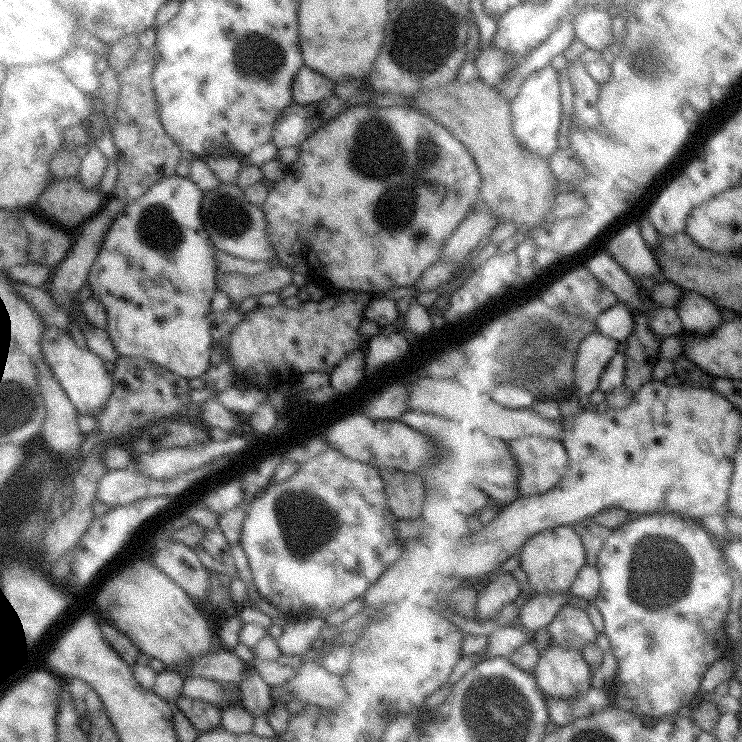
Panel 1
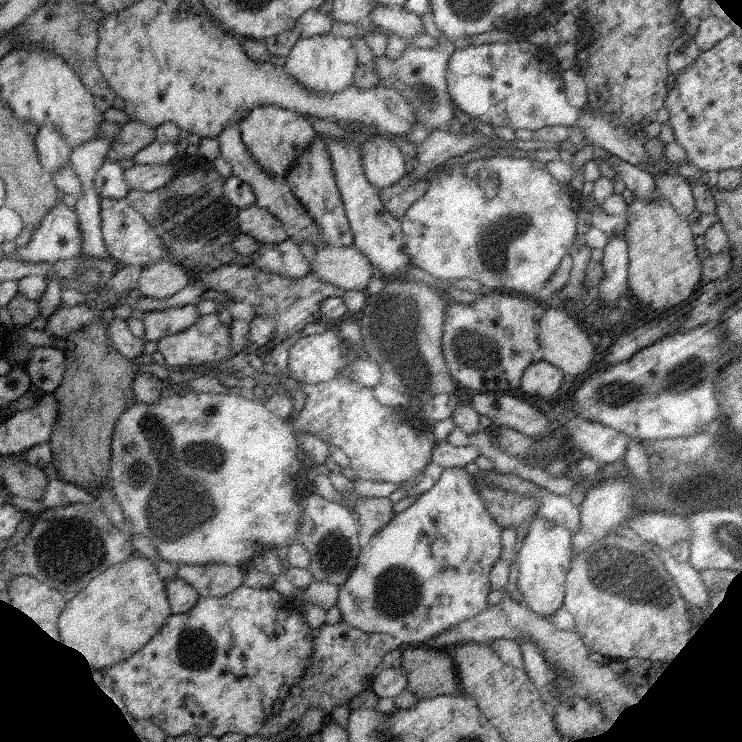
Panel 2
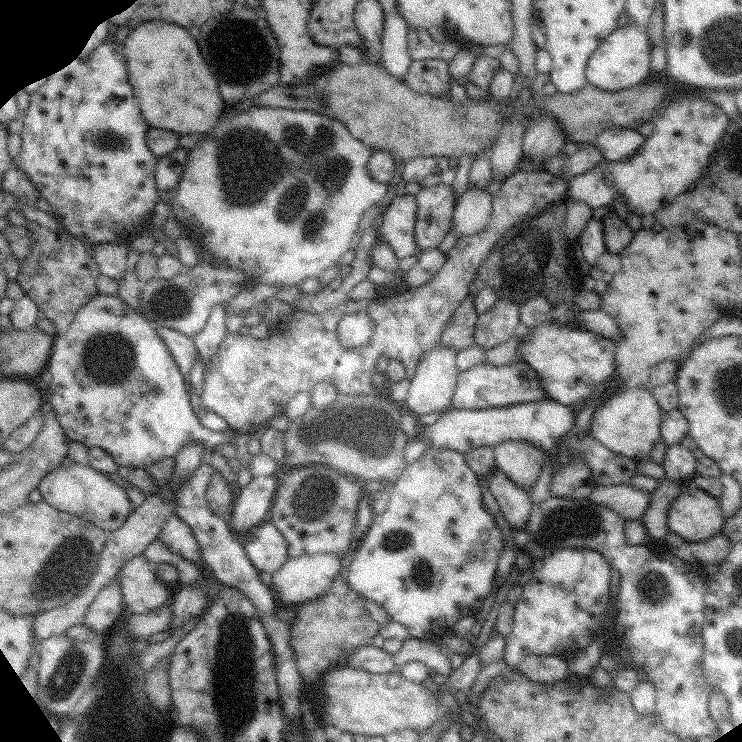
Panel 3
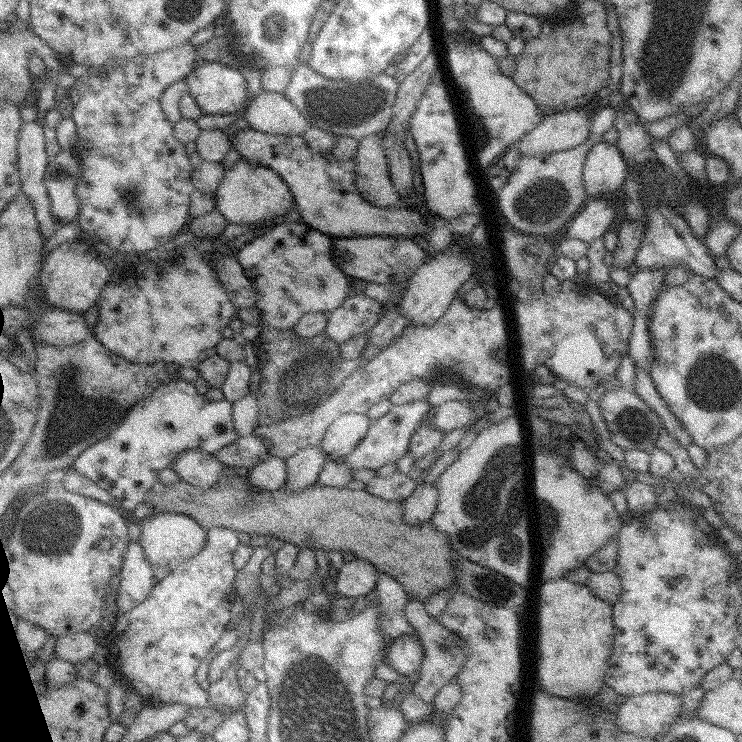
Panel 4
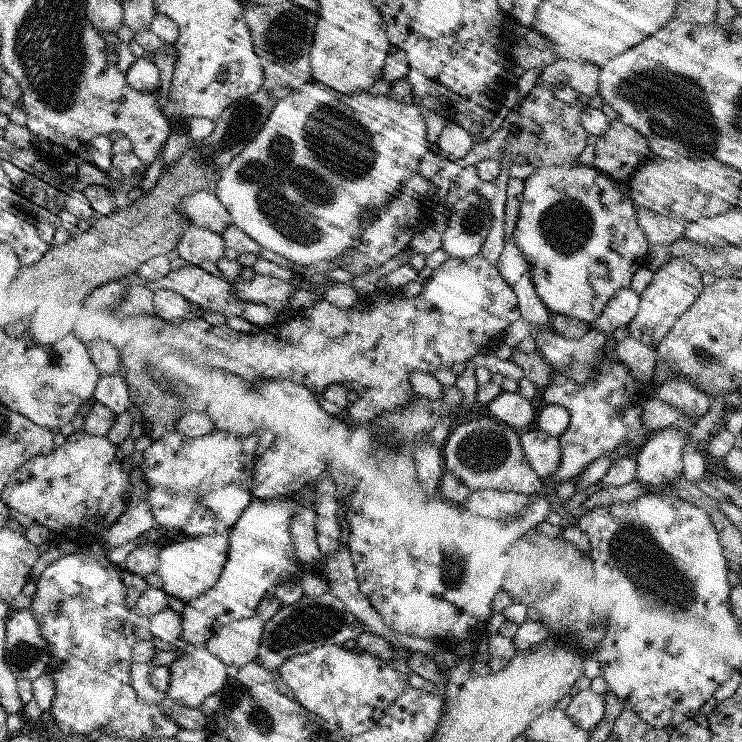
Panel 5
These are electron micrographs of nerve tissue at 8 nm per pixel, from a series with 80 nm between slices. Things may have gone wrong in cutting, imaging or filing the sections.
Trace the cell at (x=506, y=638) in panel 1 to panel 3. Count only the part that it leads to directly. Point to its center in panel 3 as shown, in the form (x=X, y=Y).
(x=653, y=522)

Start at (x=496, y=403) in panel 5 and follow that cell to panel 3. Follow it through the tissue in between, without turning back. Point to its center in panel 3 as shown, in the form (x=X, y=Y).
(x=253, y=507)

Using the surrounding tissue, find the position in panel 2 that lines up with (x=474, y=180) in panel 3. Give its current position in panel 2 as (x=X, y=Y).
(x=129, y=288)

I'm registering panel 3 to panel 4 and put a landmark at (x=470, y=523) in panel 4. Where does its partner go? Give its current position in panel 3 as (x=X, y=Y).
(x=340, y=154)

